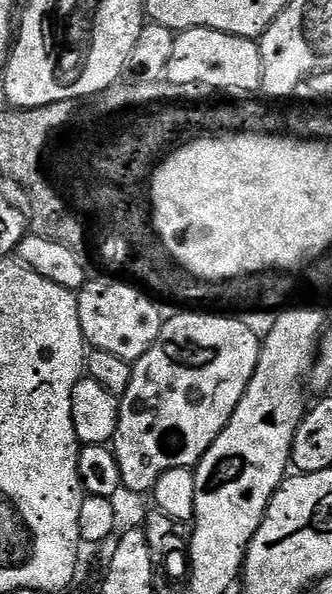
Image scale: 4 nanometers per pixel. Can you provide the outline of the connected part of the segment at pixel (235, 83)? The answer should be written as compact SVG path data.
M190 28L187 32L175 35L172 46L172 59L168 62L165 79L180 86L204 86L218 92L258 92L262 86L262 55L258 49L259 41L248 36L233 36L211 28Z

